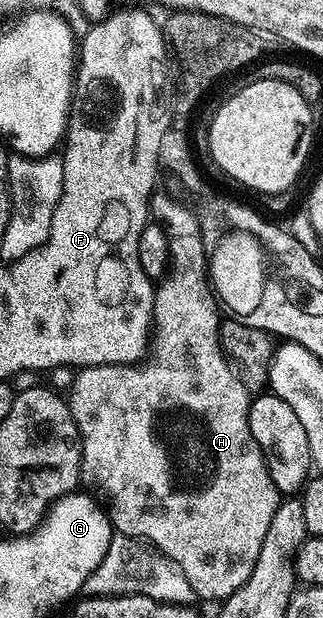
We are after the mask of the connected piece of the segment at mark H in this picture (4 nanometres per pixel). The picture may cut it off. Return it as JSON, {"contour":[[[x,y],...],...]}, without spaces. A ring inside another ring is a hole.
{"contour":[[[152,194],[149,200],[149,215],[154,222],[163,227],[171,245],[171,257],[166,275],[158,280],[155,287],[155,304],[151,321],[153,334],[149,339],[149,354],[136,363],[103,363],[100,367],[84,367],[74,372],[75,380],[71,383],[69,402],[73,421],[79,430],[79,477],[82,486],[93,493],[95,499],[105,502],[105,510],[111,520],[112,528],[118,534],[131,535],[134,539],[146,541],[156,551],[161,552],[166,559],[172,559],[185,573],[185,581],[193,585],[196,596],[202,599],[228,599],[233,592],[239,591],[245,581],[253,573],[257,565],[257,553],[261,553],[261,541],[265,541],[265,533],[269,533],[269,521],[273,521],[273,513],[277,513],[281,496],[273,485],[273,477],[269,477],[269,469],[265,465],[265,457],[249,429],[249,409],[253,398],[248,384],[241,378],[238,370],[229,362],[219,343],[219,325],[221,322],[220,304],[211,286],[208,276],[208,255],[202,241],[202,231],[199,228],[199,217],[194,210],[167,195]]]}

